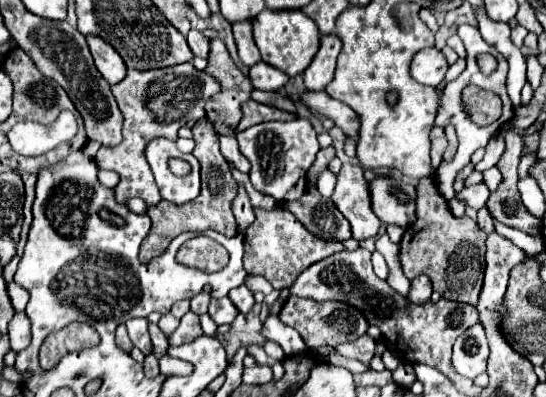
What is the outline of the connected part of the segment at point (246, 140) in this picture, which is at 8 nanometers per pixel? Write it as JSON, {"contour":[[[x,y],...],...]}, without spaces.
{"contour":[[[307,118],[289,122],[261,122],[237,134],[241,154],[251,162],[251,184],[257,192],[269,194],[279,202],[297,200],[307,190],[307,170],[319,152],[317,132]]]}

